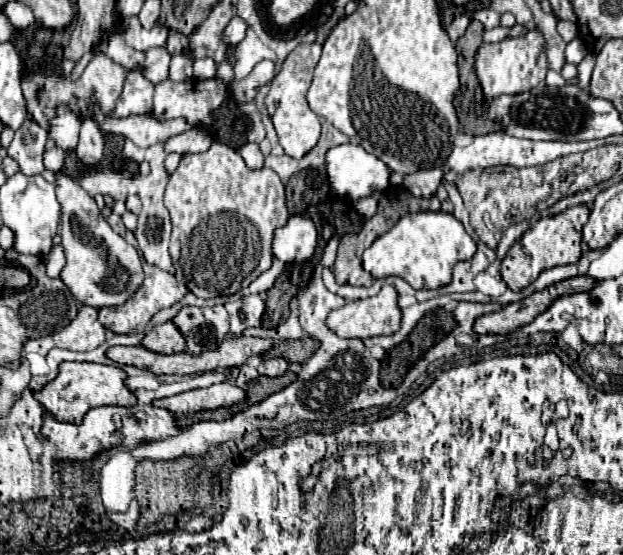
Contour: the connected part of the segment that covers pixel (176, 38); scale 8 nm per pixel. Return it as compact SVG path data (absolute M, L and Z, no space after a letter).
M170 31L170 37L168 37L168 43L166 43L166 49L168 49L172 55L174 55L174 53L182 53L182 51L186 49L186 35Z

